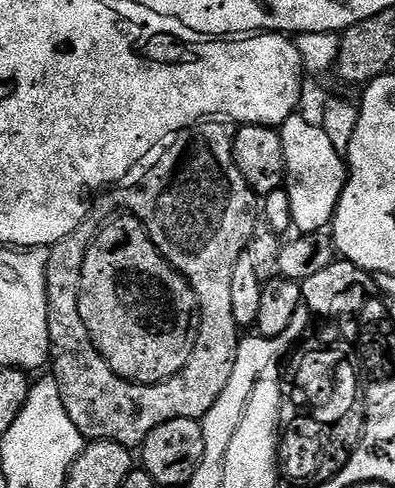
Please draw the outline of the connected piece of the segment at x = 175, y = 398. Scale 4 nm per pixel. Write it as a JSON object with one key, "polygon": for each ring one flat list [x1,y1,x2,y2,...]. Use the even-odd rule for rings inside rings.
{"polygon":[[202,119,187,126,186,129,179,130,172,134,171,140,160,150,162,153,157,158,154,156,140,170,142,173,137,186,125,193,124,208,144,223,149,238,153,240,157,250,165,256,167,263,171,263,171,267,179,270,187,279,187,283,191,283,201,310,201,330,197,332,195,351,191,359,187,359,183,371,179,371,171,379,160,381,158,385,133,385,130,381,124,381,122,377,115,375,115,371,111,371,103,355,99,355,99,351,91,343,87,327,83,327,83,319,79,319,79,279,83,271,83,259,87,255,93,236,98,231,98,222,95,223,96,220,93,219,84,221,76,231,49,249,47,331,51,375,57,381,59,395,63,399,63,407,67,407,71,423,75,423,82,437,89,441,114,441,133,451,144,443,147,435,155,431,155,427,171,419,205,417,207,411,215,407,215,399,223,395,223,387,227,387,231,371,235,371,239,327,231,312,231,275,235,275,235,263,238,259,246,256,249,240,253,234,255,194,251,187,247,187,243,175,239,175,239,167,235,167,234,132,234,126,221,119]]}

